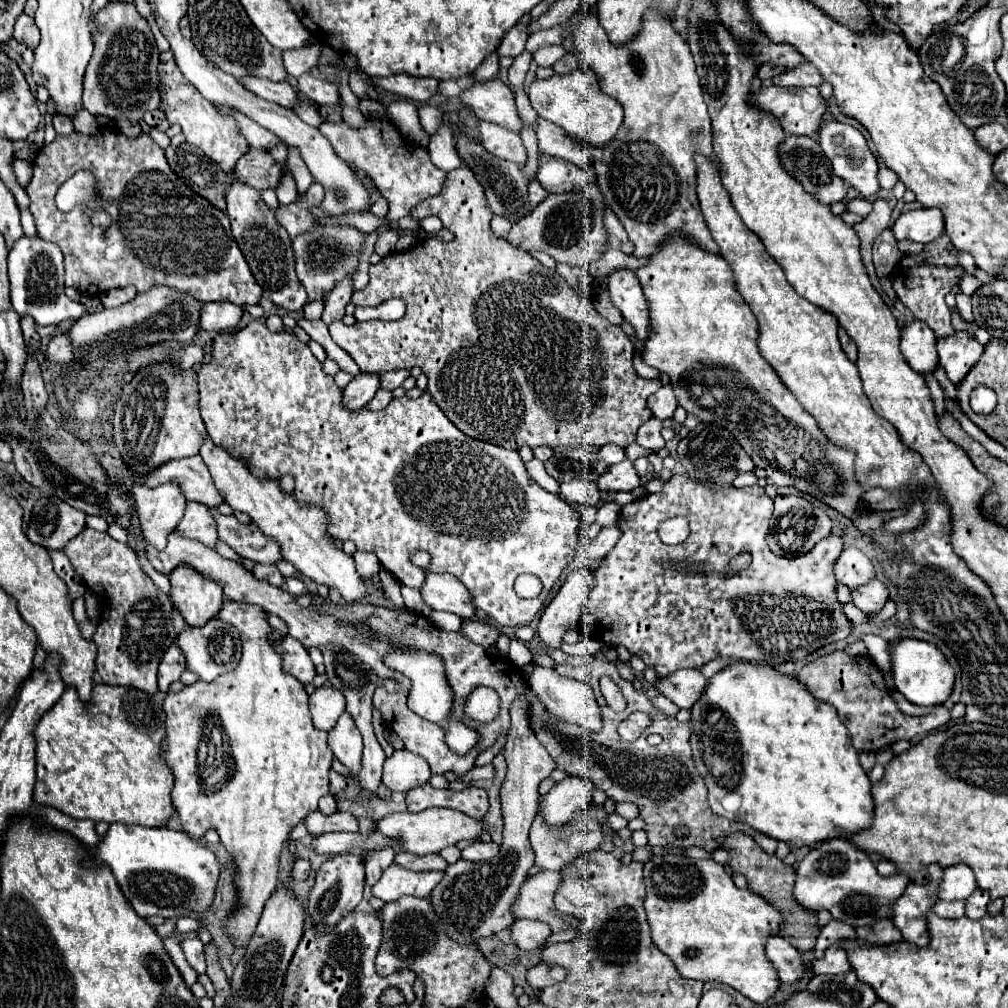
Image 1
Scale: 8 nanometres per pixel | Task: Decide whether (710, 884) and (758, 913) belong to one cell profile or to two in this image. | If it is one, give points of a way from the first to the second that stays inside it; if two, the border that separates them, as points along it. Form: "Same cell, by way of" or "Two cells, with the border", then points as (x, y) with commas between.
Same cell, by way of (722, 894), (751, 917)

